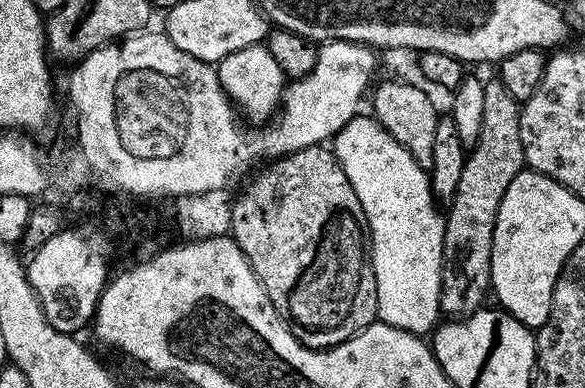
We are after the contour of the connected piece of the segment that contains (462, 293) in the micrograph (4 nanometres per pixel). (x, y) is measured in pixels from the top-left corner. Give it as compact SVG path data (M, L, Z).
M500 80L485 82L483 92L483 128L479 132L477 145L468 151L463 164L463 176L459 180L459 188L455 188L455 196L448 203L444 215L445 235L443 236L443 264L441 265L441 309L449 316L472 314L482 305L481 302L490 293L489 273L491 272L491 240L495 236L495 220L499 216L499 204L503 200L503 192L507 192L507 184L515 180L520 170L526 169L523 156L523 140L519 137L519 120L521 106L513 99L511 92Z

